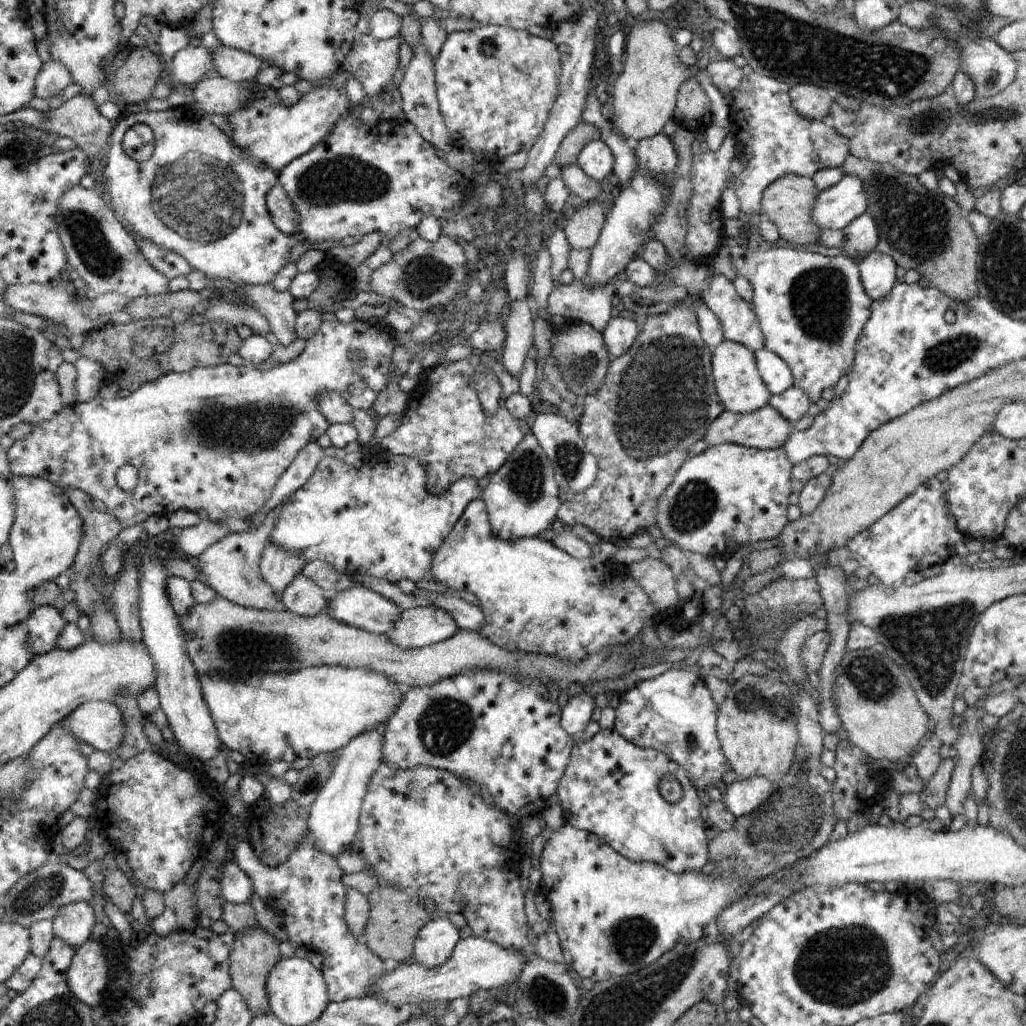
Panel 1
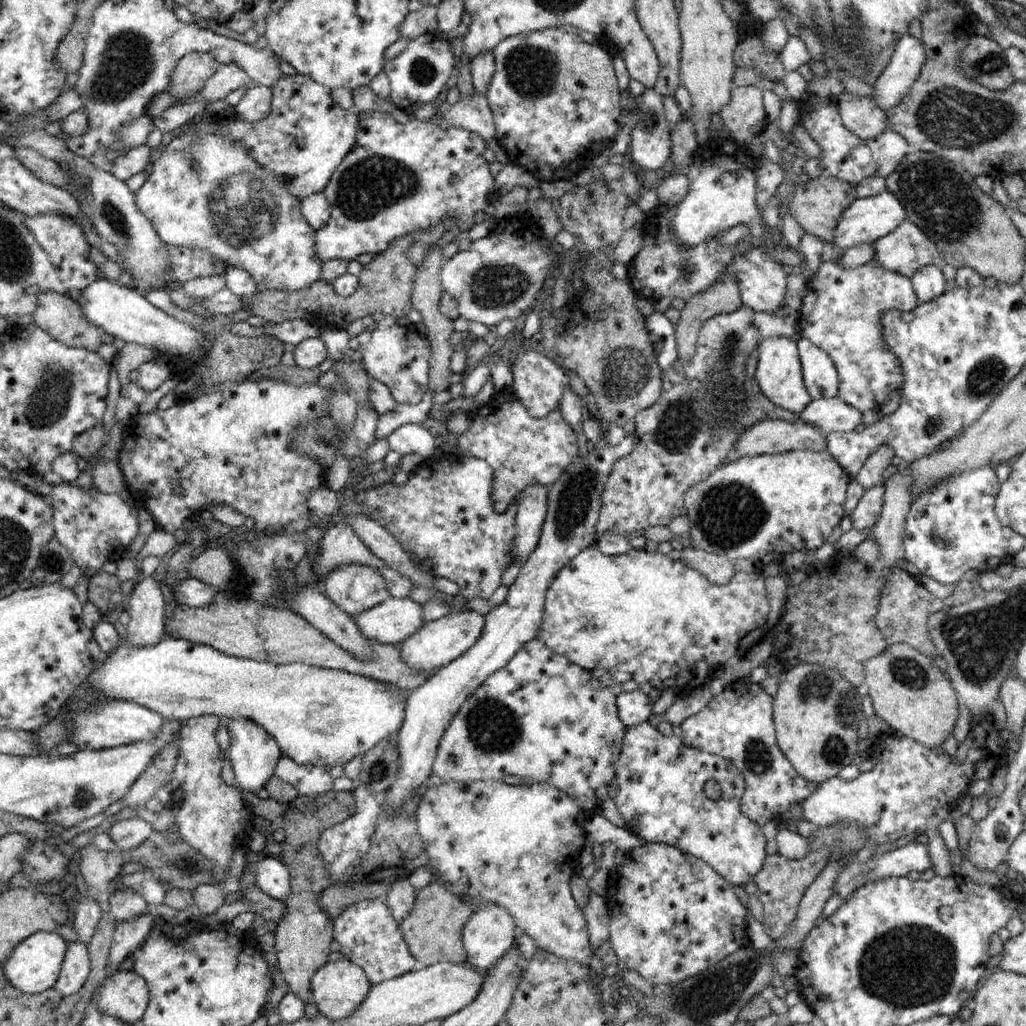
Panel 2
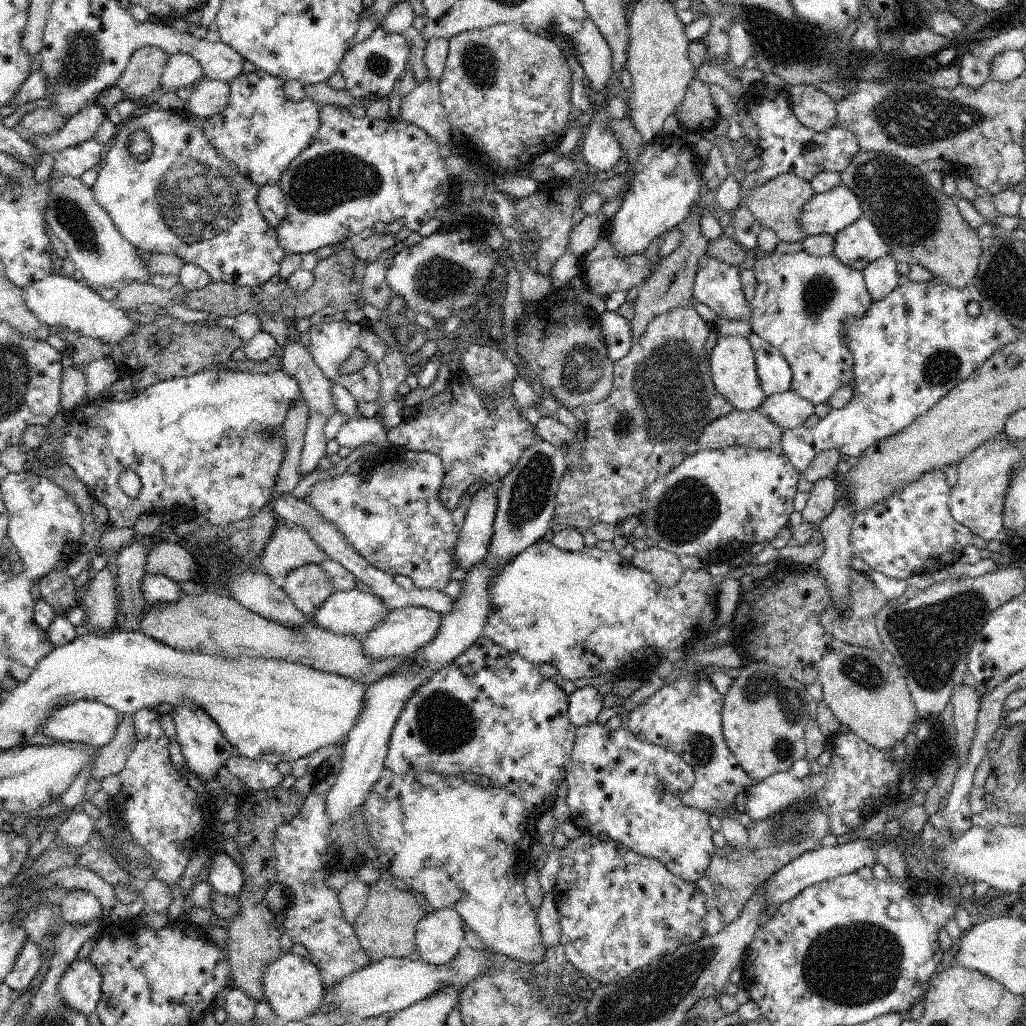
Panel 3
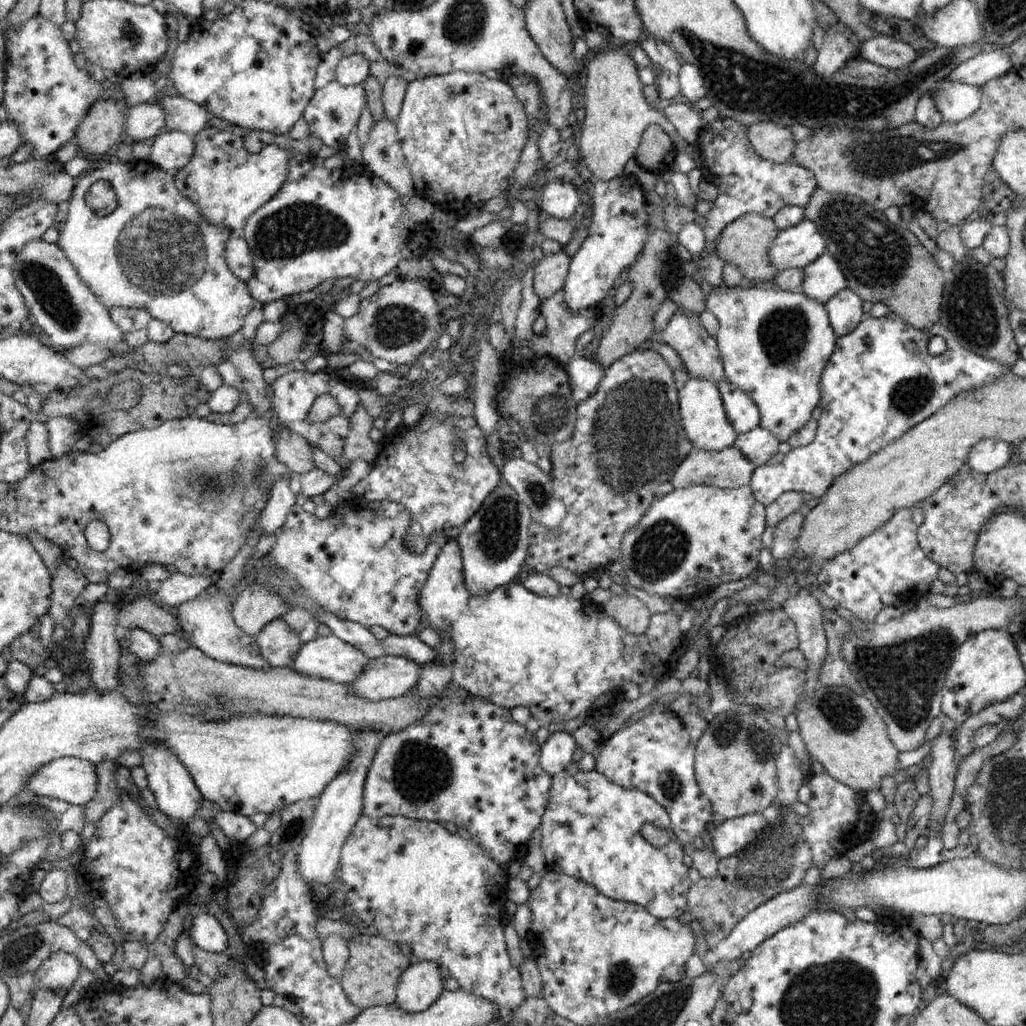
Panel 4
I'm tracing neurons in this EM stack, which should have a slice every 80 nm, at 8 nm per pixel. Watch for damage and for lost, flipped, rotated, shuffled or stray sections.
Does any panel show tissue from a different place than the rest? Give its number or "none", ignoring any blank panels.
none

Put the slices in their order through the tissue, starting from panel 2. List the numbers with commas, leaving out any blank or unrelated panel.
2, 3, 4, 1

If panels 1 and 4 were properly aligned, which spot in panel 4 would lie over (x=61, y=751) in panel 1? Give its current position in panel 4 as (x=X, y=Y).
(x=38, y=808)

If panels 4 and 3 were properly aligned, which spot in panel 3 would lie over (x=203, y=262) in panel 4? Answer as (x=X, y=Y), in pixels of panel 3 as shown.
(x=240, y=210)

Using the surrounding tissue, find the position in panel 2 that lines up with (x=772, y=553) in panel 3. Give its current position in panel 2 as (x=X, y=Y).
(x=819, y=557)

